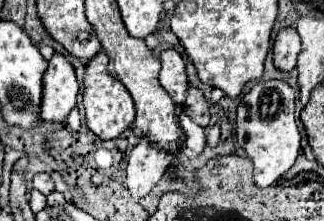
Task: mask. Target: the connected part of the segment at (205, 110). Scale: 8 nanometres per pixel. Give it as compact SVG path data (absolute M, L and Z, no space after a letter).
M189 87L189 93L187 93L187 101L185 101L185 113L201 127L207 127L209 125L209 103L205 101L203 93L195 87Z

